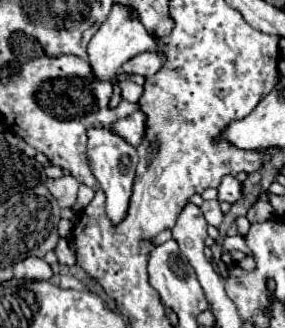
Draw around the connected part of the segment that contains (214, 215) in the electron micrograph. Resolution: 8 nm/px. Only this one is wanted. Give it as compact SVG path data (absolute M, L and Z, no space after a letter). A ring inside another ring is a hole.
M213 199L213 201L203 201L201 211L203 211L203 215L205 215L205 219L207 219L209 225L215 225L215 227L221 225L223 213L221 213L221 209L219 209L219 201L217 201L217 199Z

